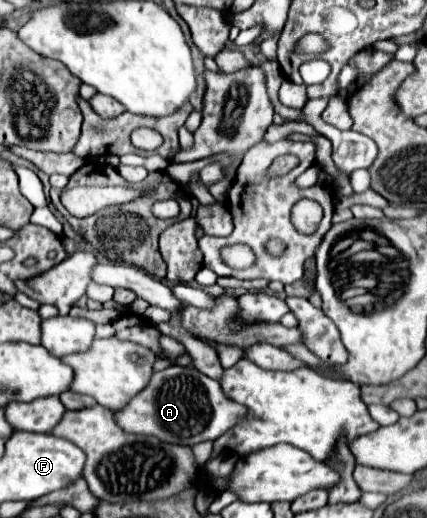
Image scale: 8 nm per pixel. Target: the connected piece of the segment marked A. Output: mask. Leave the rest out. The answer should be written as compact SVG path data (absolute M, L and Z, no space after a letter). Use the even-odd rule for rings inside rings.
M170 366L156 372L150 384L136 394L130 404L116 412L116 424L132 434L150 434L162 442L194 446L206 440L218 440L226 430L246 418L246 408L230 400L220 382L204 376L194 366Z

